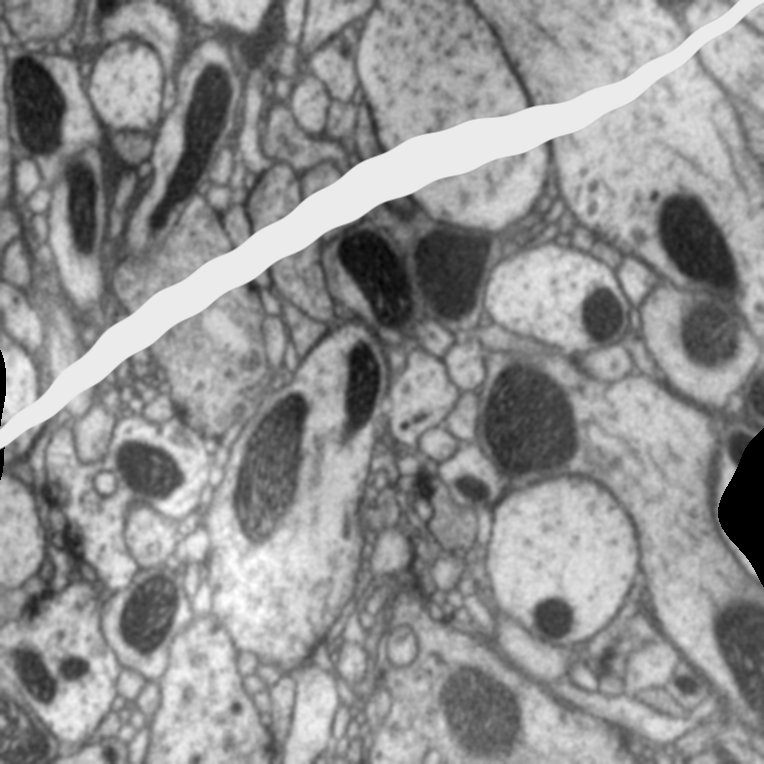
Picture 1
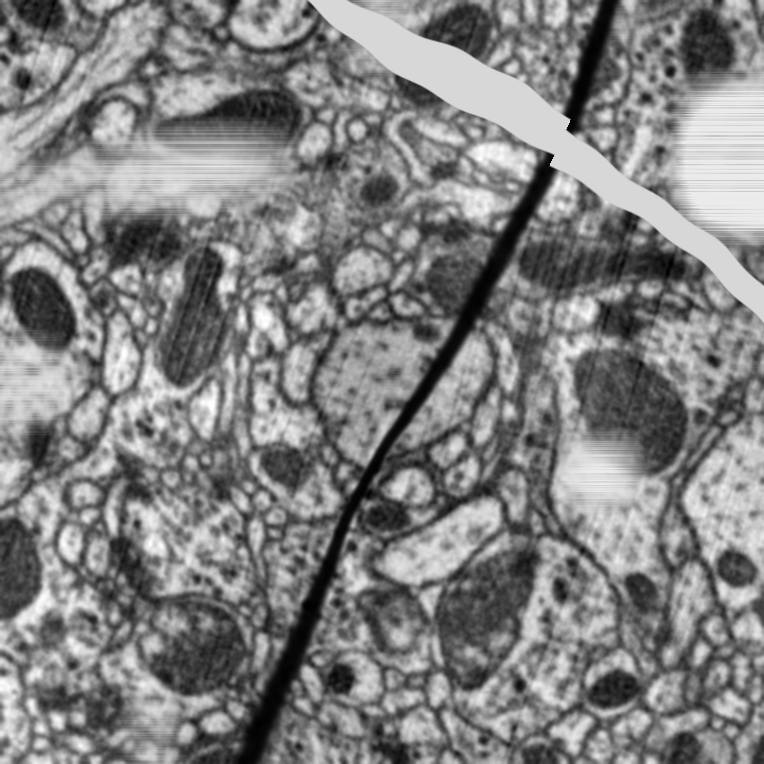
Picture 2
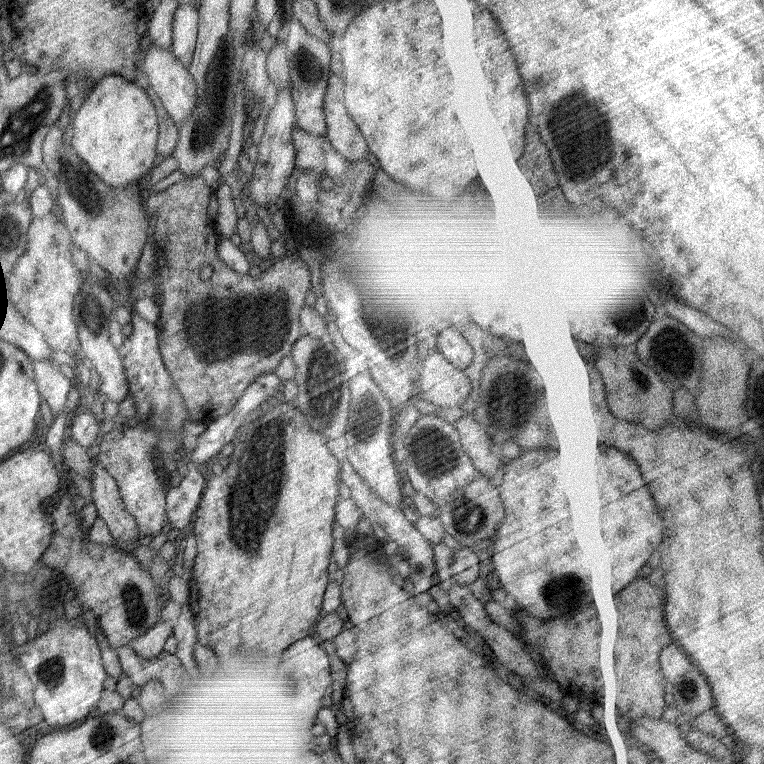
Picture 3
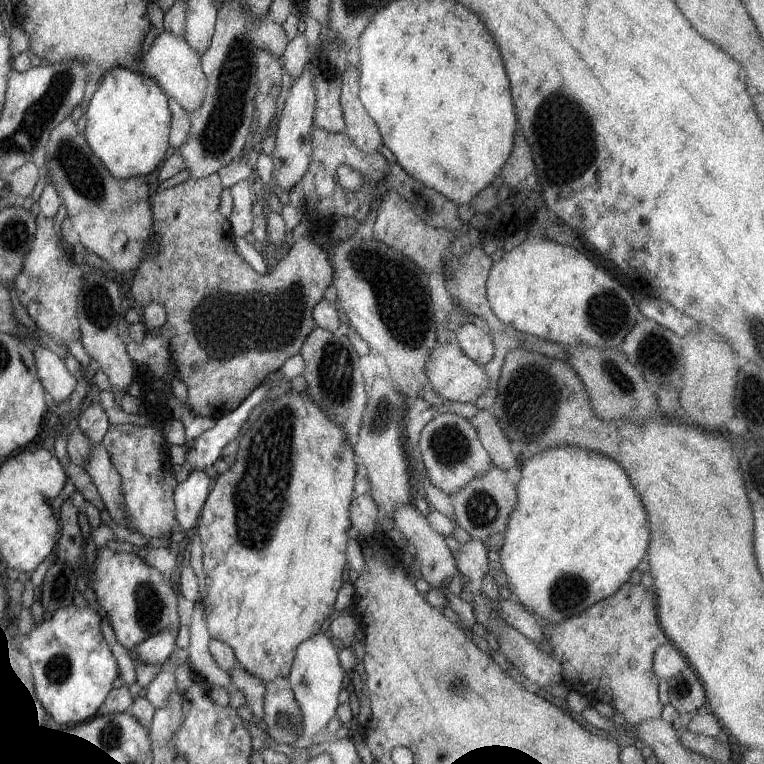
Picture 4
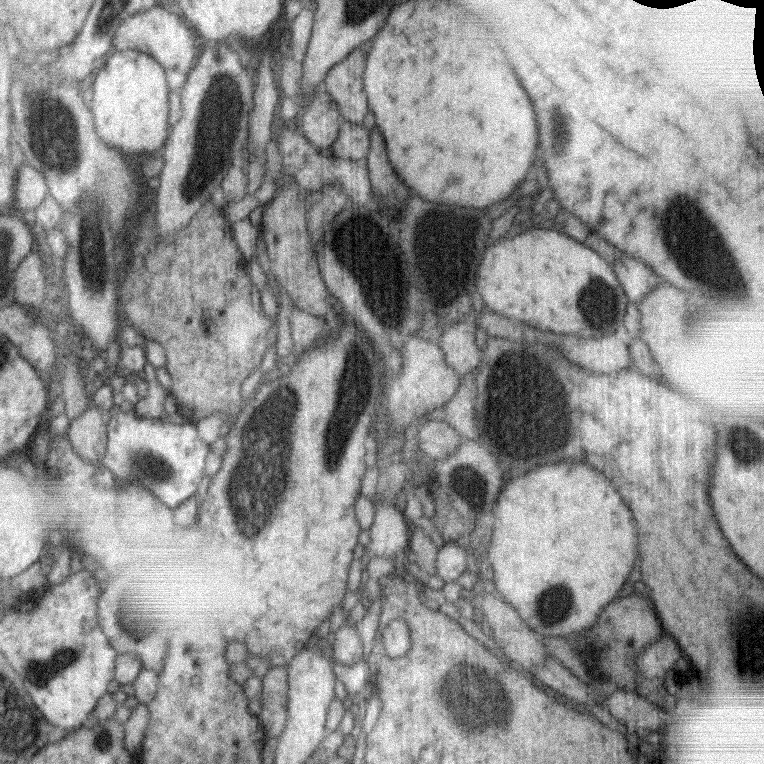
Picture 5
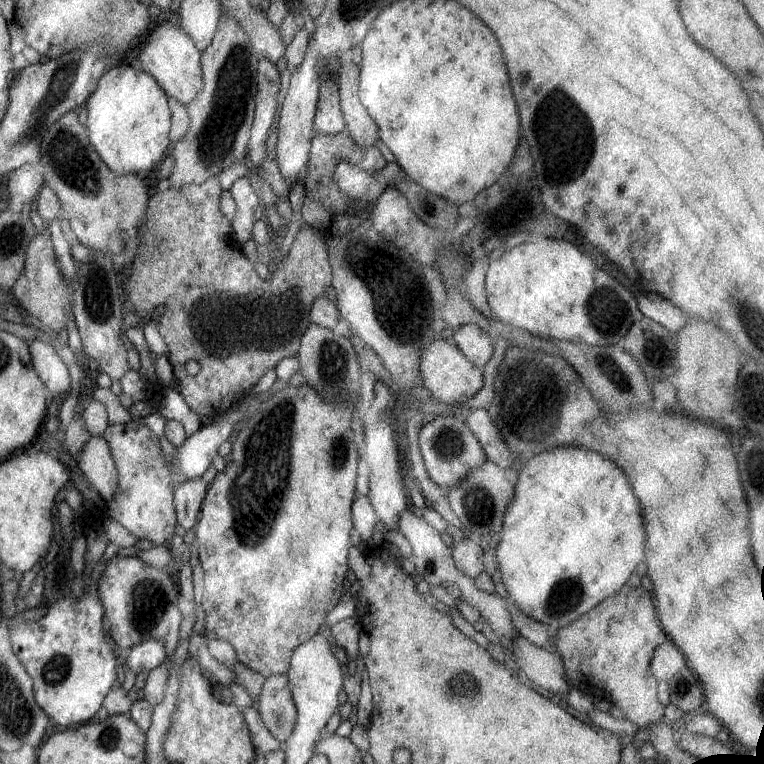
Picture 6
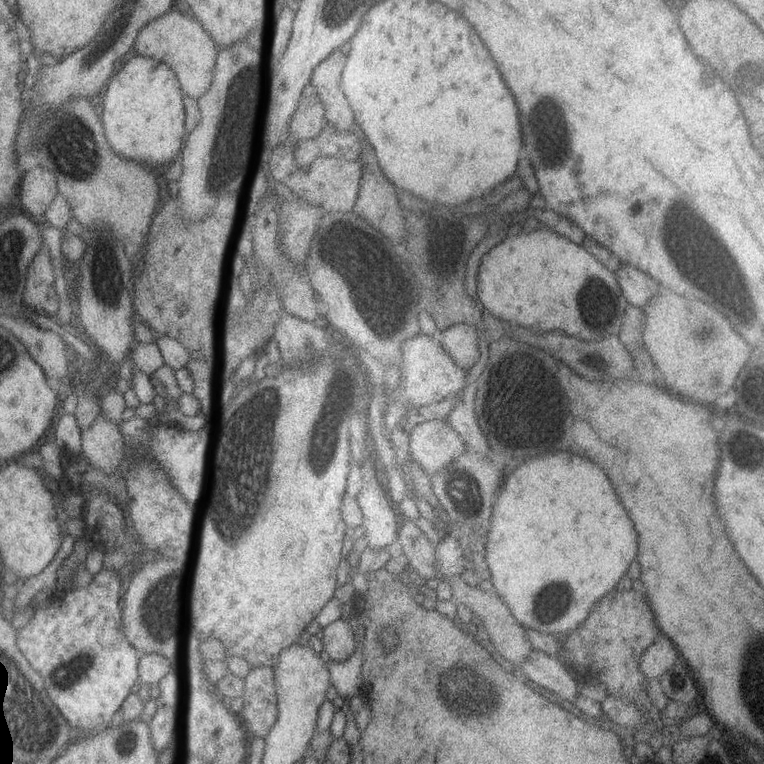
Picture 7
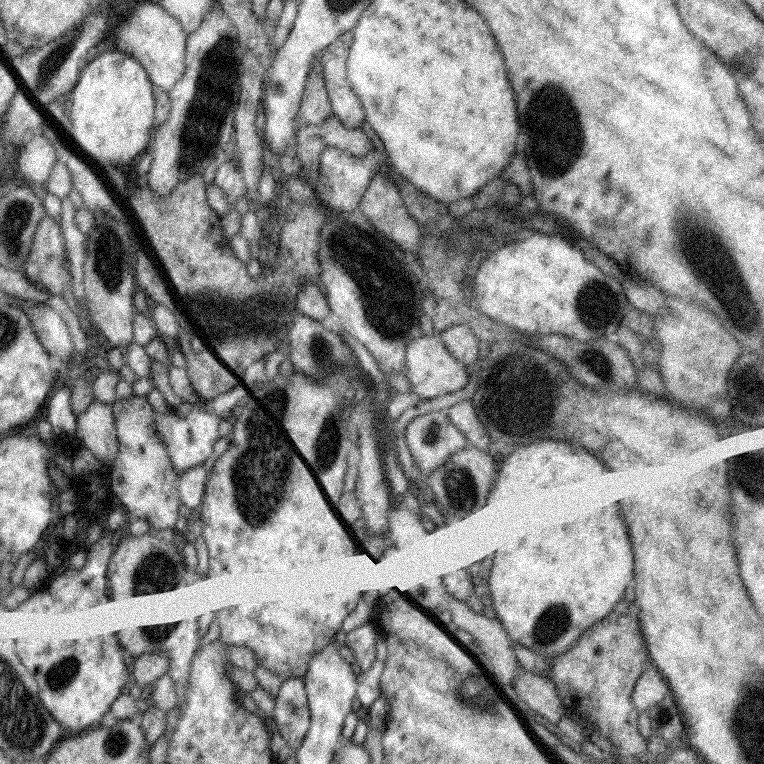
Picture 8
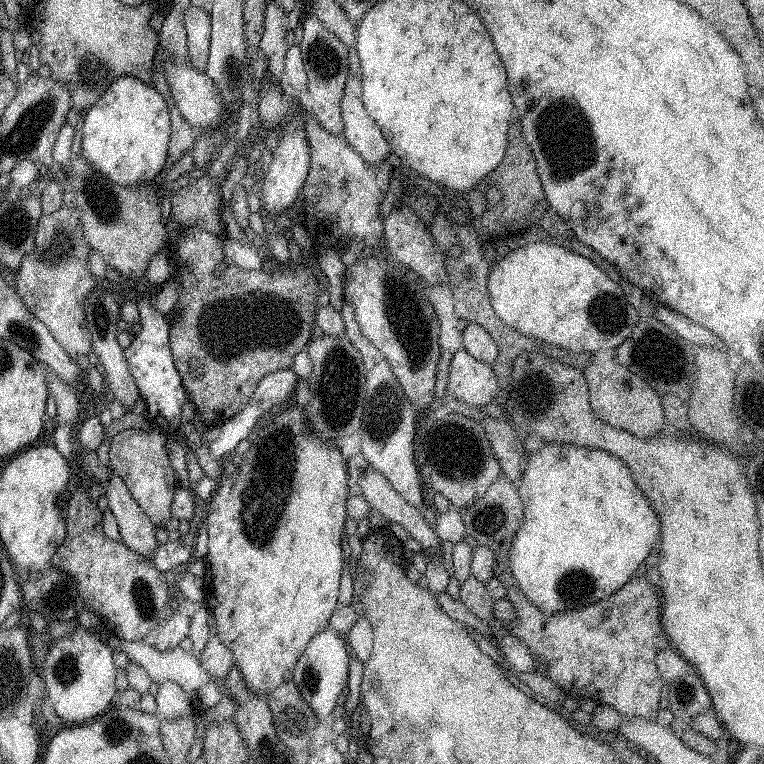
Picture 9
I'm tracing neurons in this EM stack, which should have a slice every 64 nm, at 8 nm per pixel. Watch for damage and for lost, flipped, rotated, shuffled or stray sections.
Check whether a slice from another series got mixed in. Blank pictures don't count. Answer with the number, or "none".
2

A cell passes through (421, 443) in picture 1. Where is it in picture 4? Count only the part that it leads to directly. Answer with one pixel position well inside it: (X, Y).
(451, 453)

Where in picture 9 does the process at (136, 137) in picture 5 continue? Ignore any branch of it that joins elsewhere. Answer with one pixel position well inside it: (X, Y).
(125, 136)

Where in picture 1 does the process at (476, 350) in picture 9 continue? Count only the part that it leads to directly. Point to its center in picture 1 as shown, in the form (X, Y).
(464, 361)

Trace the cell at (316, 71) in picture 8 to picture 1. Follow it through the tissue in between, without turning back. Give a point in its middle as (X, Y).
(309, 100)

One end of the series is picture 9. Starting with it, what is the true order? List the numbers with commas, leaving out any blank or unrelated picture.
9, 3, 4, 6, 8, 7, 5, 1

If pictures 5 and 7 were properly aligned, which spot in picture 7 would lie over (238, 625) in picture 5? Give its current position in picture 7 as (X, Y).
(220, 623)

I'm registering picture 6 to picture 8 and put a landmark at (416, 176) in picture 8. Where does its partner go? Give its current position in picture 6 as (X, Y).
(424, 181)

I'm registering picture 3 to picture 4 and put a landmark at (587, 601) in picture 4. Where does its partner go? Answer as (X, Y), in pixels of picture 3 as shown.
(579, 603)

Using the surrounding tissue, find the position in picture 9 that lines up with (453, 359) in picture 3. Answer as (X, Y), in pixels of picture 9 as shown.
(476, 354)

